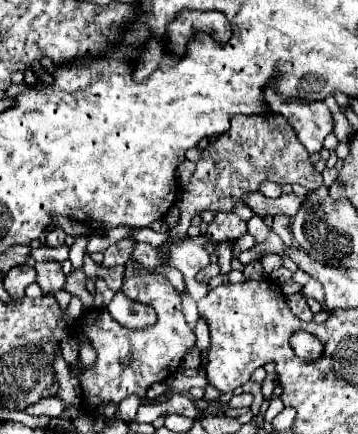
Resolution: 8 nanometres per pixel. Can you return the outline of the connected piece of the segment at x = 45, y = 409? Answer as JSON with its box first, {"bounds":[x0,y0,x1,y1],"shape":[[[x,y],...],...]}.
{"bounds":[25,397,64,417],"shape":[[[57,397],[49,399],[42,399],[34,405],[30,405],[25,409],[25,412],[32,416],[48,415],[51,417],[58,417],[64,411],[62,401]]]}

